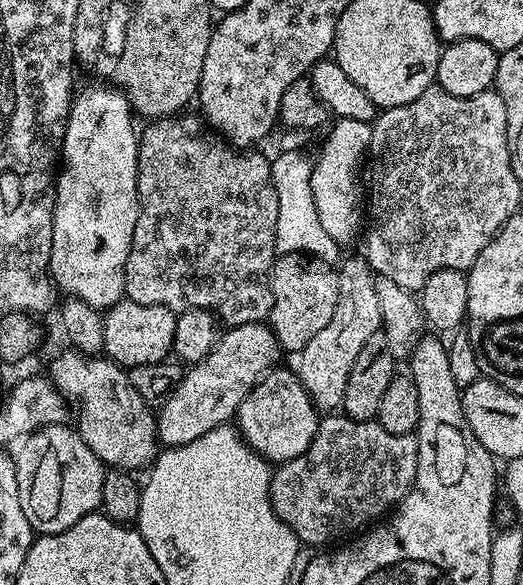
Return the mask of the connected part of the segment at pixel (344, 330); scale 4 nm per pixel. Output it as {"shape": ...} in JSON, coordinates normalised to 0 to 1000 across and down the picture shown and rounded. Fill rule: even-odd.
{"shape":[[[690,436],[671,444],[656,443],[646,468],[646,515],[635,537],[635,550],[589,585],[576,602],[568,603],[566,634],[581,667],[593,675],[602,697],[631,708],[652,699],[658,680],[658,660],[665,660],[665,639],[673,639],[673,626],[696,598],[696,585],[711,578],[711,571],[727,566],[730,538],[727,537],[727,509],[719,509],[715,480],[719,467]]]}

